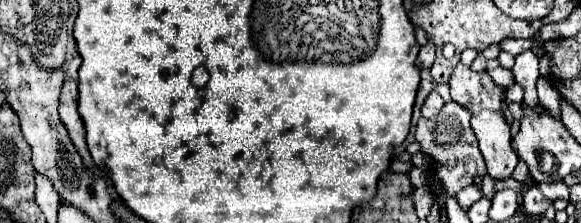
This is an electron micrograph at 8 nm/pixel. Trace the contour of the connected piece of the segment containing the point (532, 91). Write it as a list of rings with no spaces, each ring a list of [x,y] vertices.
[[[526,50],[526,52],[518,54],[512,72],[516,76],[516,82],[524,88],[524,100],[522,100],[522,104],[526,104],[526,108],[530,108],[530,110],[536,108],[536,104],[538,104],[536,80],[540,78],[538,56],[532,50]]]

